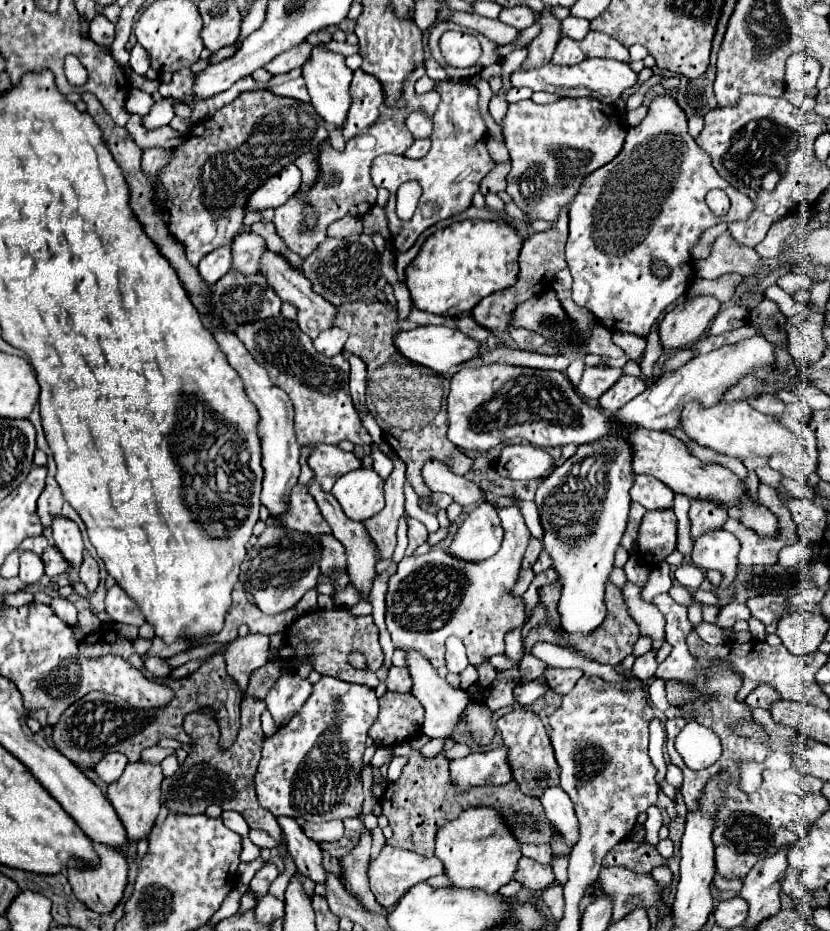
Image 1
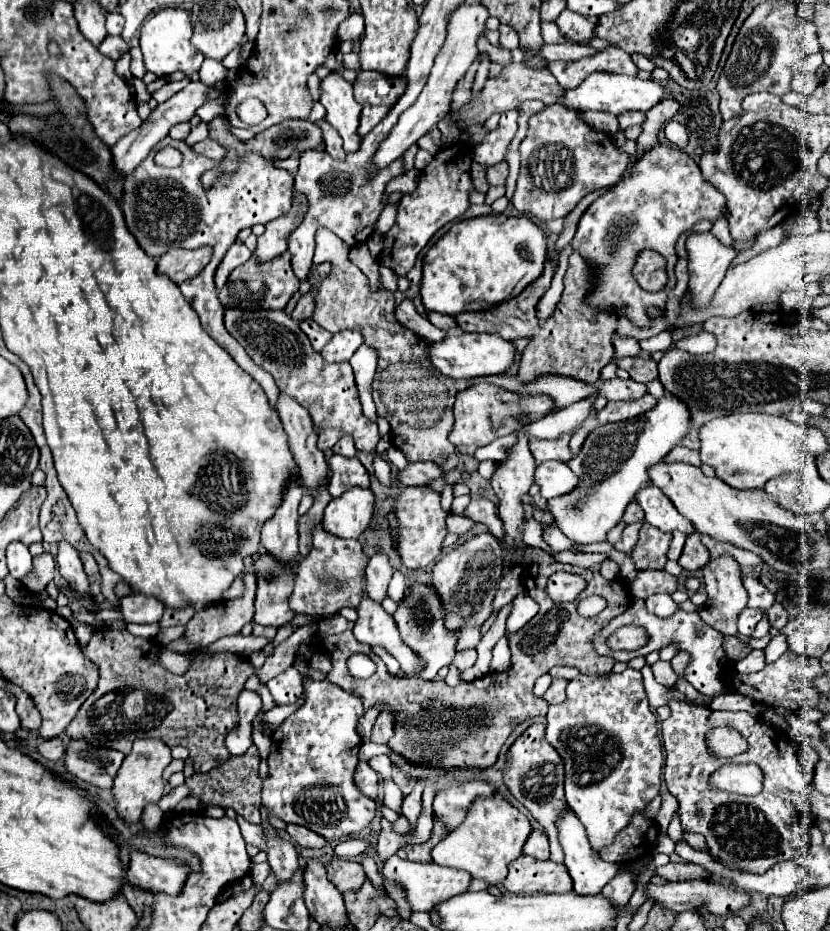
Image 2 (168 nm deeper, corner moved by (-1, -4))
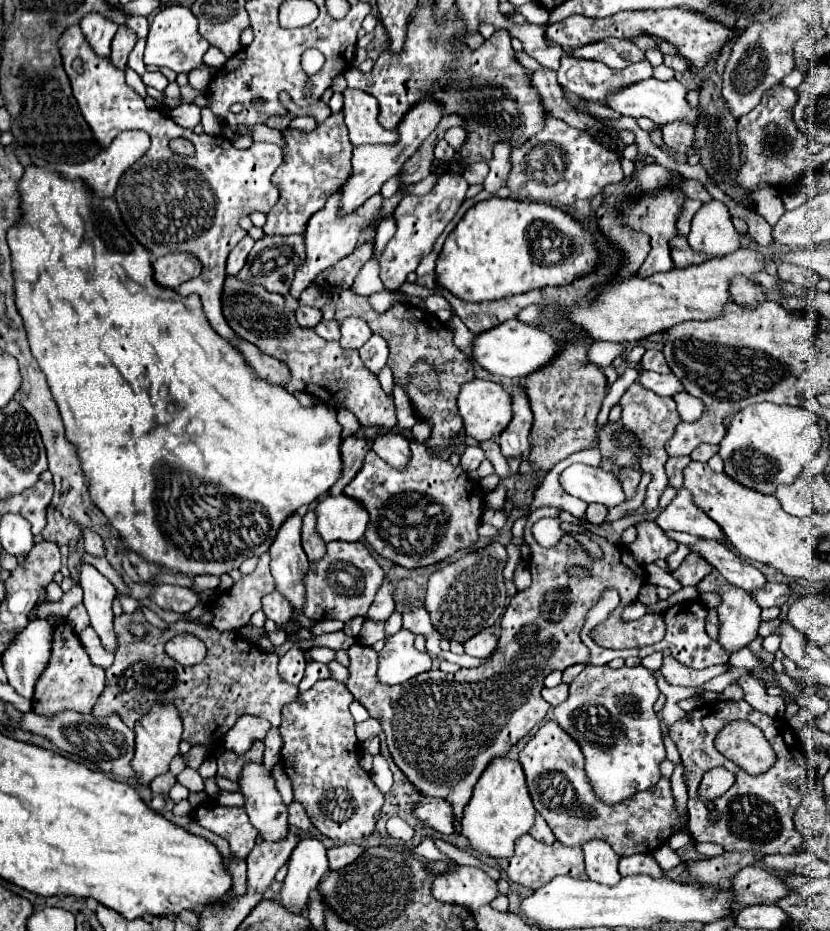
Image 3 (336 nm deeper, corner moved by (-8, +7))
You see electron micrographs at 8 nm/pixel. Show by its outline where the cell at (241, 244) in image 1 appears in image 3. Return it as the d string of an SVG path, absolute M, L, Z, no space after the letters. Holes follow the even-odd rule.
M331 113L323 123L309 133L297 129L281 131L285 145L283 145L283 163L273 173L273 185L281 189L281 197L277 205L267 213L267 223L263 231L267 235L293 235L303 233L309 217L325 207L327 197L333 195L351 173L351 155L353 145L347 137L347 129L343 123L343 113Z

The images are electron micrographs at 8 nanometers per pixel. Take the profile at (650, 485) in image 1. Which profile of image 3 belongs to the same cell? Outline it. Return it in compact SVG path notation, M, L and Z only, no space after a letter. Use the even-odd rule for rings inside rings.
M679 489L679 495L667 509L661 511L655 521L665 531L685 531L699 539L717 539L717 543L725 543L721 527L693 503L693 497L687 489Z

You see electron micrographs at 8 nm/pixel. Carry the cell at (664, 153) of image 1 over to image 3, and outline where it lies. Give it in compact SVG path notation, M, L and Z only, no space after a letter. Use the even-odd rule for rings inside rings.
M667 185L663 189L649 191L641 199L621 207L621 219L623 219L625 225L651 235L651 247L653 249L651 249L647 261L641 265L639 277L647 277L647 275L653 275L653 273L659 273L659 271L673 269L673 261L671 261L671 255L669 255L669 241L677 235L675 221L681 213L681 207L683 207L683 193L679 191L677 185Z

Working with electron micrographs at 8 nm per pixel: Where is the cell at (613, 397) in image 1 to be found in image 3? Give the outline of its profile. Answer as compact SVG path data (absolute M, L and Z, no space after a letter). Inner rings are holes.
M635 381L621 397L619 405L623 407L623 415L621 415L621 423L623 427L627 427L629 431L635 431L643 445L645 445L645 457L641 457L641 469L645 473L651 473L651 483L647 487L647 497L645 497L645 507L657 507L659 497L663 493L663 489L667 487L667 475L665 475L665 461L667 461L667 453L665 453L665 443L669 441L669 437L673 437L679 419L675 401L671 397L659 397L657 393L645 389L639 381Z

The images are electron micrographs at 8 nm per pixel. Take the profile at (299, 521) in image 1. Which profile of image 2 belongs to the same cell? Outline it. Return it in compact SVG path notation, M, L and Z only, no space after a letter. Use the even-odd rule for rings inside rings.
M320 524L318 528L314 528L312 552L300 560L290 606L294 608L294 612L306 612L318 618L330 618L344 606L356 608L364 592L366 564L368 556L362 552L358 540L342 540L338 536L330 536L330 532L326 532Z

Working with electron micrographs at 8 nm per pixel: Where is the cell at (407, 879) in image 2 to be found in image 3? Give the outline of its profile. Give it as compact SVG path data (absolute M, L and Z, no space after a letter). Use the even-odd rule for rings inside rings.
M457 867L455 871L445 871L433 883L435 899L463 905L469 909L487 905L497 895L497 881L477 867Z

